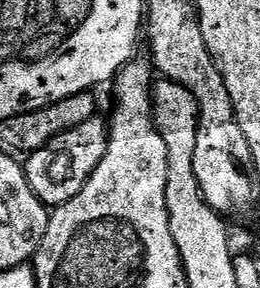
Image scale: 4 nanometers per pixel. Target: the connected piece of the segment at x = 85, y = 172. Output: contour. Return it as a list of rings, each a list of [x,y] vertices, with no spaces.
[[[95,115],[88,119],[88,123],[80,123],[80,127],[72,127],[72,131],[56,135],[56,139],[44,143],[44,147],[40,147],[33,155],[25,158],[26,178],[43,205],[63,205],[80,192],[84,183],[88,183],[92,171],[96,171],[100,159],[104,159],[109,138],[107,122],[103,118],[101,121],[101,116]]]

